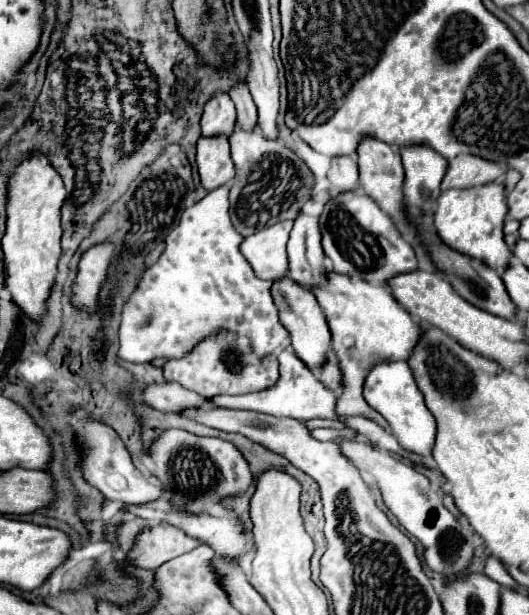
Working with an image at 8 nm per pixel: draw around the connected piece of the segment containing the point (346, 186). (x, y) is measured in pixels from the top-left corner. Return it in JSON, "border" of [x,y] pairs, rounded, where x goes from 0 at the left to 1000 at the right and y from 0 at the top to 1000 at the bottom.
{"border":[[[635,255],[620,278],[620,294],[639,314],[677,307],[677,265],[665,255]]]}

